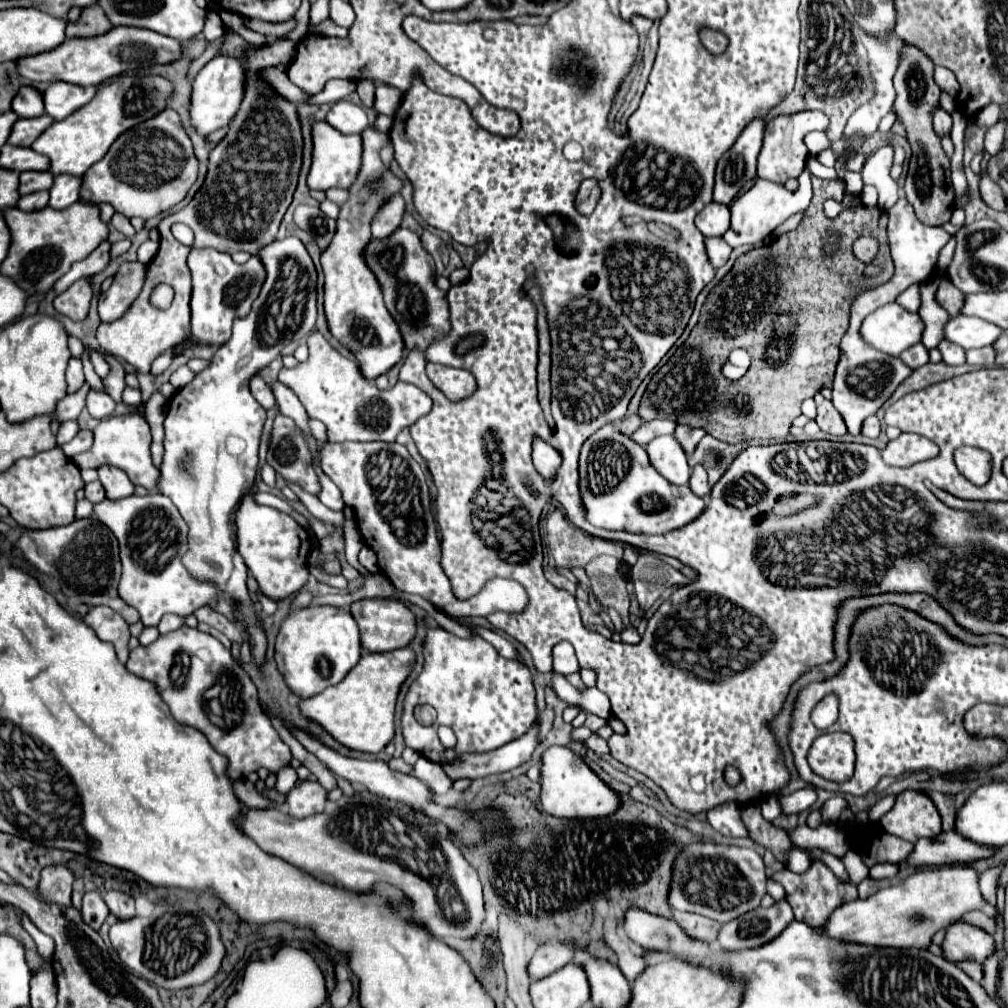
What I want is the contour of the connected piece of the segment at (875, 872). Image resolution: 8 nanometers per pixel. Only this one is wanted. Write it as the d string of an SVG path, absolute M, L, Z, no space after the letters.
M879 863L879 865L873 865L871 871L869 871L869 877L873 879L893 879L897 875L899 867L897 865L891 865L891 863Z

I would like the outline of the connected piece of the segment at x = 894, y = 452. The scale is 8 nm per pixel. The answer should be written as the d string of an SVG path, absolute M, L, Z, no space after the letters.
M901 433L897 439L889 441L881 451L881 457L887 465L893 467L909 467L913 463L931 459L939 453L937 445L915 433Z

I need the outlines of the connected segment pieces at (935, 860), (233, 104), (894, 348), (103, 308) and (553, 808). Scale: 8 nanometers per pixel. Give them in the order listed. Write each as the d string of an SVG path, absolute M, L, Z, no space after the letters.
M949 831L941 833L935 839L921 839L913 853L907 857L907 865L911 867L923 867L923 865L951 865L951 863L971 863L983 857L993 855L993 849L983 849L981 845L975 845L959 833Z
M213 57L193 79L193 93L189 101L189 119L199 135L209 135L227 127L235 117L243 99L243 63L233 57Z
M897 303L879 307L875 313L867 315L861 325L861 337L867 345L899 357L905 349L921 341L923 323L917 313L905 311Z
M139 261L123 263L119 267L109 291L99 297L101 321L115 321L131 307L131 303L137 299L143 287L143 275L145 275L145 265Z
M549 747L541 767L543 809L559 819L599 819L613 815L621 805L621 795L611 789L577 753L567 747Z

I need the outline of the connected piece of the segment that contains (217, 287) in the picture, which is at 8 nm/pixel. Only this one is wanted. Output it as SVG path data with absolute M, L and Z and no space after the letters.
M191 249L187 265L193 275L193 295L191 295L191 333L189 337L167 349L153 361L151 375L163 373L189 345L223 345L231 337L231 323L237 317L245 317L251 311L255 297L265 281L265 269L259 257L251 257L245 265L237 265L229 255L215 249Z

